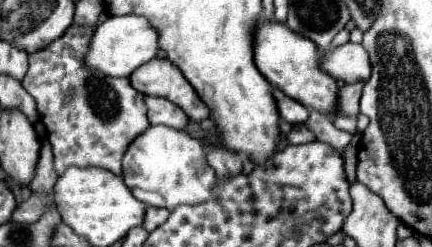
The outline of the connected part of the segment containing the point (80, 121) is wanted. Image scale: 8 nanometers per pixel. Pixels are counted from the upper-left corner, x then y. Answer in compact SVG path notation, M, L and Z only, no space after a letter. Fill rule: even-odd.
M71 25L65 35L51 41L45 49L35 51L35 55L29 55L29 71L21 81L37 103L47 139L51 137L59 175L71 165L101 167L113 175L121 175L121 159L127 145L149 127L143 95L131 87L129 79L107 77L83 65L91 33L93 27Z

